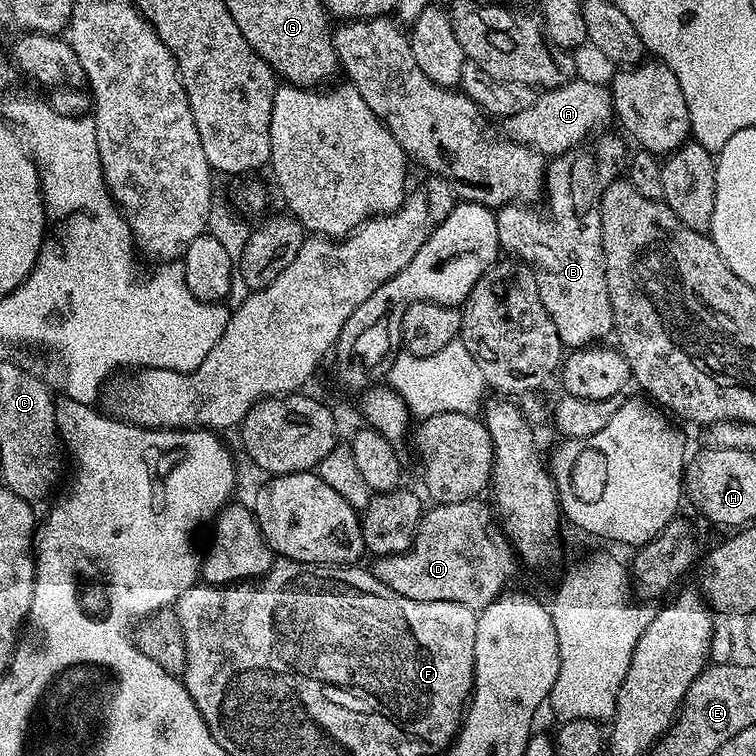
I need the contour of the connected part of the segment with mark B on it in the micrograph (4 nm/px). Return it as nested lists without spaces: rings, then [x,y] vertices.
[[[607,132],[561,156],[551,157],[544,173],[546,200],[548,196],[545,212],[524,202],[506,204],[496,212],[501,249],[534,266],[542,306],[568,350],[595,345],[614,332],[614,314],[604,273],[600,199],[613,180],[621,179],[626,152],[624,156],[623,142]]]

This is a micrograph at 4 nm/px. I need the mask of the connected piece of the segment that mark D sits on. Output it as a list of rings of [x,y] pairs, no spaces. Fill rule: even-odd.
[[[477,498],[453,504],[436,504],[420,517],[420,525],[416,527],[416,539],[407,552],[400,556],[378,556],[370,564],[372,575],[378,577],[383,584],[390,586],[398,594],[406,598],[414,598],[418,602],[458,602],[462,606],[479,610],[505,595],[508,583],[516,572],[518,557],[501,525],[492,521],[494,512],[491,507]]]

